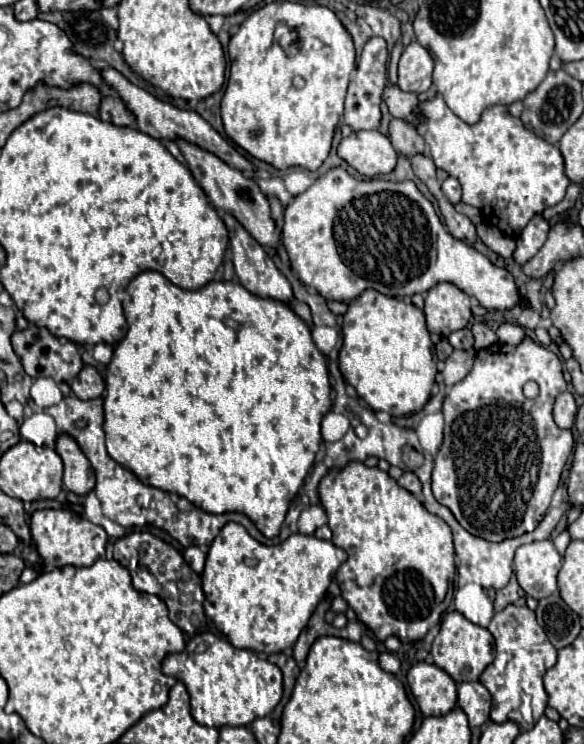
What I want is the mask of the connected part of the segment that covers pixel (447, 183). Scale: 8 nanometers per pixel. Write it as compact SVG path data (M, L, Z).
M446 178L442 182L442 192L448 196L448 200L452 204L458 204L462 200L462 186L460 186L460 182L456 178Z

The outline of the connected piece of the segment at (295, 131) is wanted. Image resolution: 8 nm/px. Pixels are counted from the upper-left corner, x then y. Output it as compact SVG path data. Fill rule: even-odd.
M272 2L254 10L230 38L230 78L220 104L224 130L232 142L254 158L278 168L302 166L318 170L332 148L336 124L342 116L346 88L356 68L352 36L326 6Z

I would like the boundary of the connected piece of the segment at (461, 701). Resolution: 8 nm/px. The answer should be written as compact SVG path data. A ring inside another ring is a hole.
M464 682L458 686L458 706L466 712L472 728L478 728L490 720L492 696L480 682Z

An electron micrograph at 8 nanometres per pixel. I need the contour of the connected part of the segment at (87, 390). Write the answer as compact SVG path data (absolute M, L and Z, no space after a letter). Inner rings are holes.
M84 366L82 372L70 384L70 388L80 400L92 400L92 398L100 398L104 394L106 384L104 384L104 380L96 368Z

